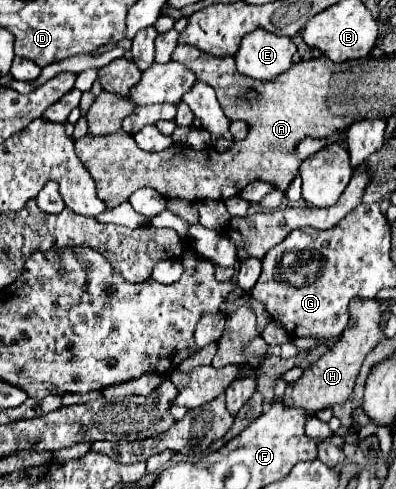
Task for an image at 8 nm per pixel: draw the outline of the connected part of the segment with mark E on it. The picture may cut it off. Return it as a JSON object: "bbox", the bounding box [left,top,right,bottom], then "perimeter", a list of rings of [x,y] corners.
{"bbox":[234,31,296,81],"perimeter":[[[254,31],[244,37],[234,59],[242,75],[258,81],[272,81],[294,65],[294,53],[296,45],[292,39],[268,35],[268,31]]]}

